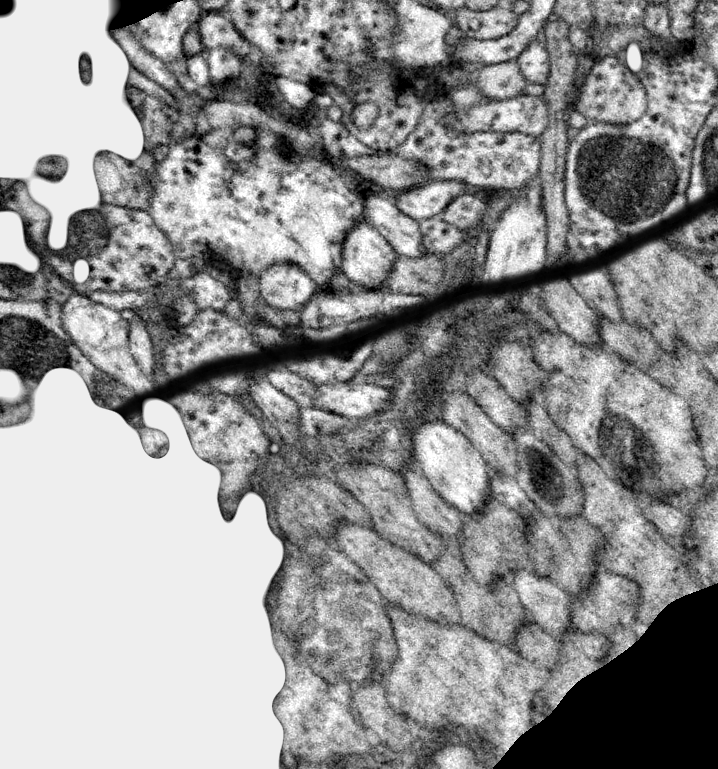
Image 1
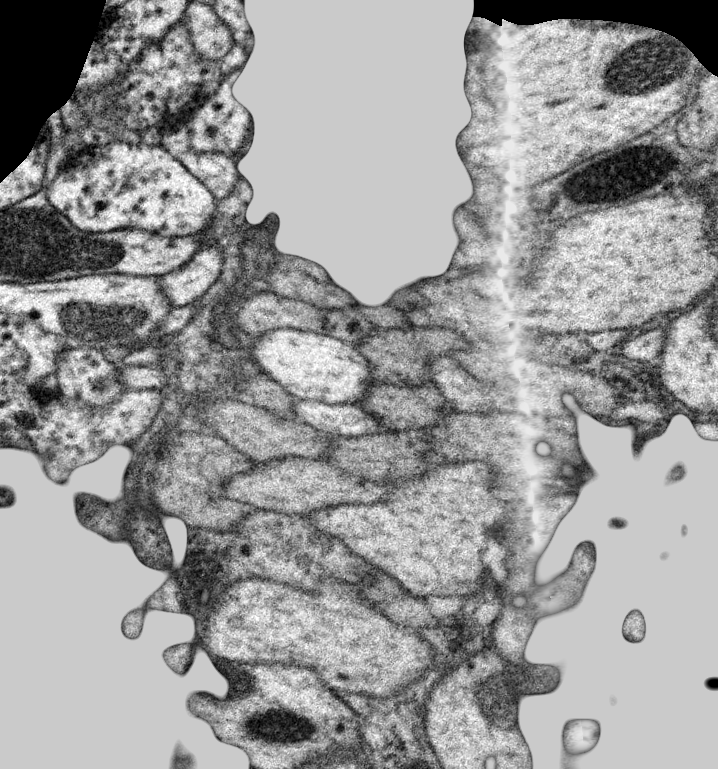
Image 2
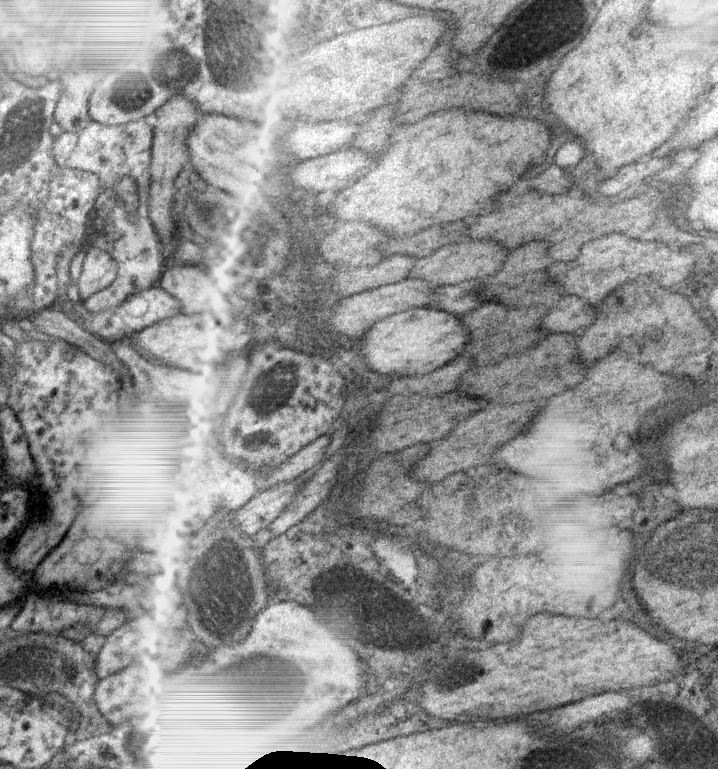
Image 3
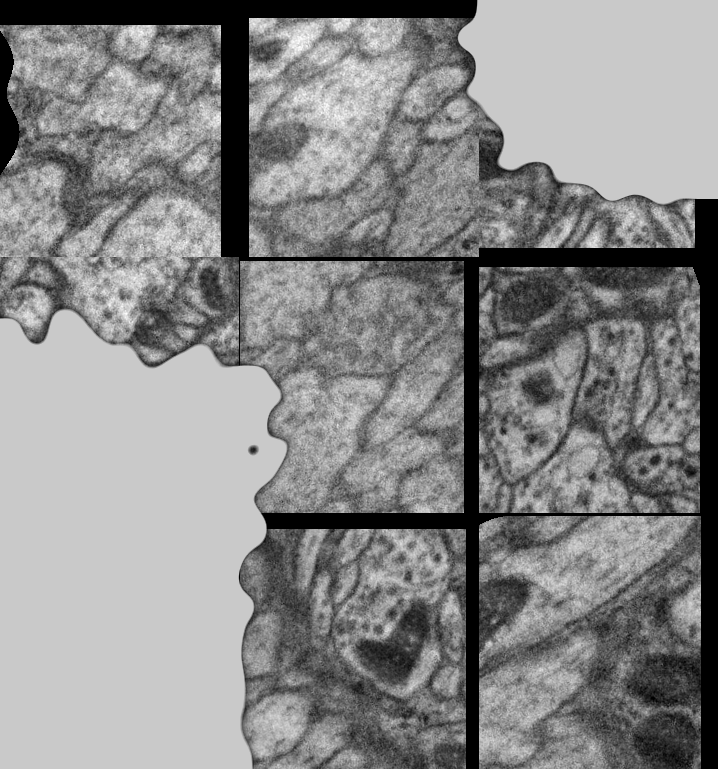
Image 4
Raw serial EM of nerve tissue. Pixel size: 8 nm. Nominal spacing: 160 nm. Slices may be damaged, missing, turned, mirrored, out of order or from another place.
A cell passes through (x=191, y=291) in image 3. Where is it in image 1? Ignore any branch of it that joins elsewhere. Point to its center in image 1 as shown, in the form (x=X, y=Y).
(x=429, y=202)

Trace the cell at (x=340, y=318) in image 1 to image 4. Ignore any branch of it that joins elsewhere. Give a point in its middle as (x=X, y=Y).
(x=450, y=617)

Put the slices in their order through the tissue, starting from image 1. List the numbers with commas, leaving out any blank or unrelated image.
1, 4, 3, 2

